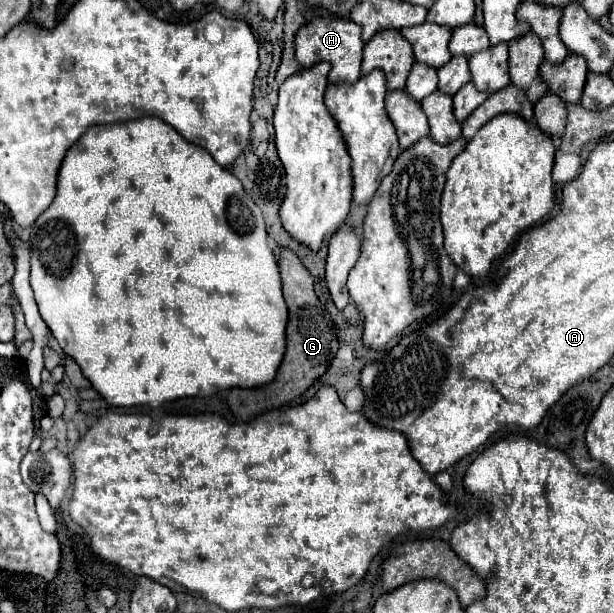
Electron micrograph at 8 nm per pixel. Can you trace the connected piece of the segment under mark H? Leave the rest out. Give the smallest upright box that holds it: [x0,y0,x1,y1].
[294,17,364,85]

